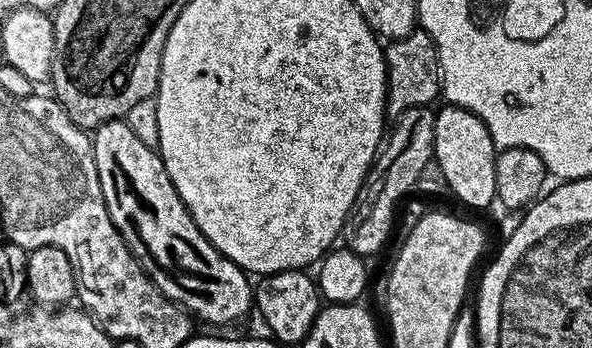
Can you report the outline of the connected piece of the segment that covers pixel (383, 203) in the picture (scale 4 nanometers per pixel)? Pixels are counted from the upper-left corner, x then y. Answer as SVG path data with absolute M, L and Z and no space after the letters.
M432 107L412 108L401 116L396 117L394 126L388 133L389 139L393 142L406 142L397 152L397 157L389 164L389 169L385 172L385 181L381 184L381 189L377 192L377 201L373 204L373 209L369 212L365 224L361 224L349 236L348 251L362 258L370 258L389 240L389 231L393 228L393 211L397 208L397 203L410 191L416 189L416 180L420 171L427 162L433 159L433 117L435 115Z

